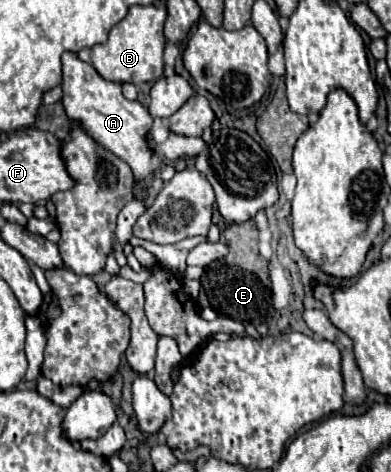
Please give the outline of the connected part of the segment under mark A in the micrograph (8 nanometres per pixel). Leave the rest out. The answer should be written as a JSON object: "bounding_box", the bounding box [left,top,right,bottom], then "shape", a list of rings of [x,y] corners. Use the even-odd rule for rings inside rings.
{"bounding_box":[62,51,162,181],"shape":[[[66,51],[62,55],[62,65],[64,65],[62,105],[66,115],[78,121],[88,131],[88,135],[94,137],[100,145],[104,145],[114,155],[124,159],[132,167],[136,179],[152,181],[162,157],[156,151],[156,147],[146,141],[146,135],[150,133],[150,127],[152,127],[152,117],[148,109],[142,107],[138,101],[128,101],[122,95],[120,83],[102,79],[96,73],[96,69],[90,63],[84,63],[82,59],[78,59],[76,53]]]}

